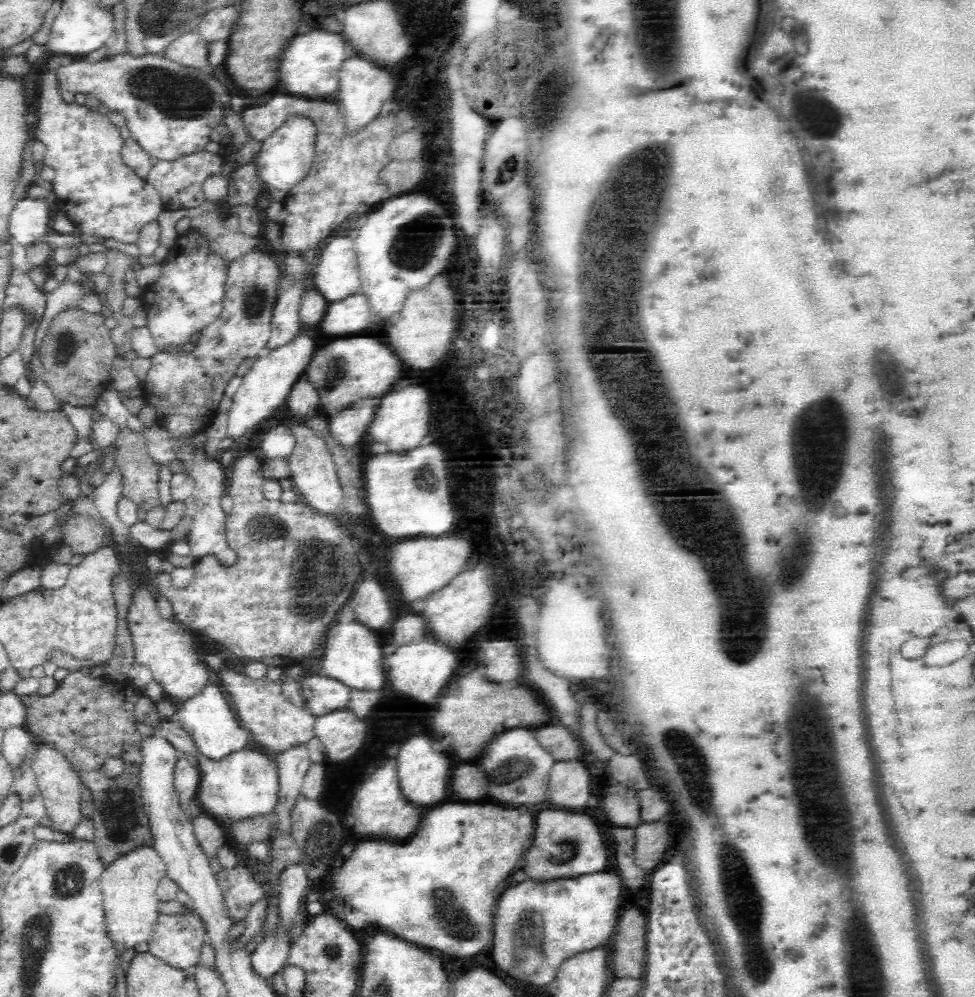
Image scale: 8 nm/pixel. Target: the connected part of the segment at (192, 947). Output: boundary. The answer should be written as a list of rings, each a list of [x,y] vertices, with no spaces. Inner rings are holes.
[[[189,903],[182,905],[179,911],[174,914],[162,914],[157,916],[157,925],[154,932],[150,935],[148,951],[158,958],[170,963],[174,967],[182,967],[186,969],[189,966],[196,966],[202,947],[206,942],[210,943],[210,935],[208,935],[208,925],[206,921],[200,917],[198,911]]]

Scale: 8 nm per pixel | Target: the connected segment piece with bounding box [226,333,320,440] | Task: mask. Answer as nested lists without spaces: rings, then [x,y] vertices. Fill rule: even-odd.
[[[300,334],[286,346],[280,346],[270,351],[267,356],[258,357],[258,360],[253,362],[249,371],[242,376],[242,382],[228,410],[228,420],[226,420],[228,438],[232,440],[242,438],[246,432],[252,432],[277,410],[285,407],[287,394],[292,390],[294,383],[303,378],[306,367],[319,345],[310,334]]]

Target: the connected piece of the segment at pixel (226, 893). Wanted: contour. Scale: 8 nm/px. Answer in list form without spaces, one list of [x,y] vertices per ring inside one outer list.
[[[244,866],[224,867],[214,876],[227,918],[234,923],[245,920],[250,908],[265,898],[265,885],[258,883],[251,870]]]

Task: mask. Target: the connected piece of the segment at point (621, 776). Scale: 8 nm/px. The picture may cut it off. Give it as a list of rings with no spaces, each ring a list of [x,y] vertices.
[[[616,752],[608,759],[606,774],[614,778],[614,782],[630,790],[642,790],[649,787],[646,771],[640,759],[630,754],[622,756]]]

